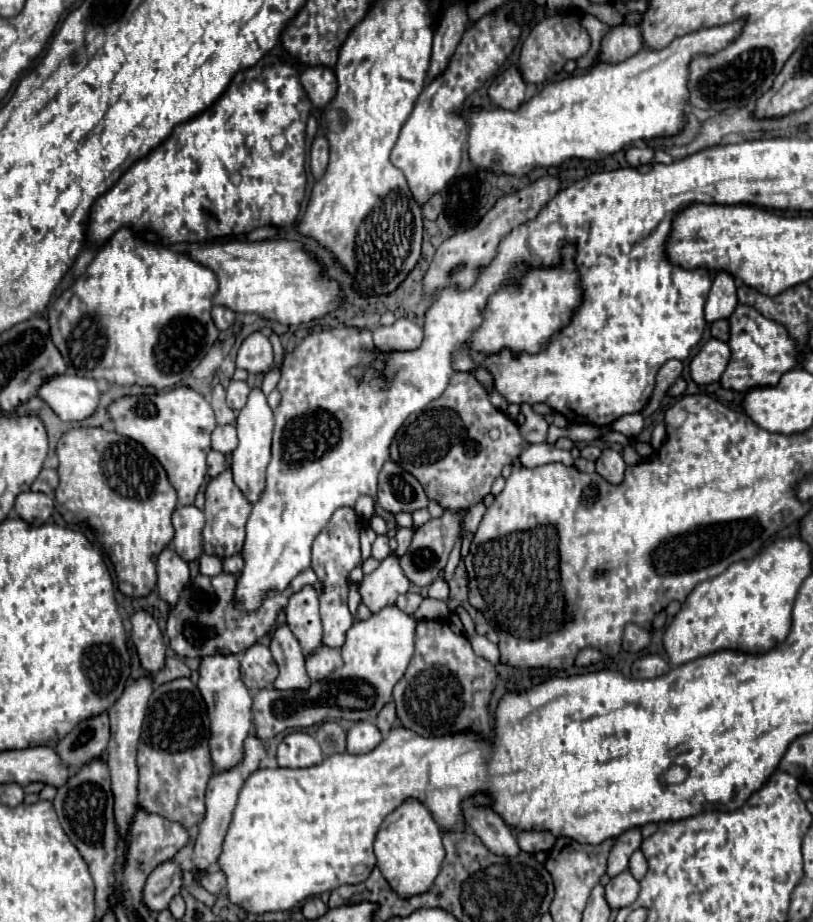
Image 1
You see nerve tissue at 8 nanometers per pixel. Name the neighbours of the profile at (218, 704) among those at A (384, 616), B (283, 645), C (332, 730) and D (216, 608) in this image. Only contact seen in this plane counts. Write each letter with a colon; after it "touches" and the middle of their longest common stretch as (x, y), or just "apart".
A: touches (251, 710)
B: apart
C: apart
D: touches (220, 652)

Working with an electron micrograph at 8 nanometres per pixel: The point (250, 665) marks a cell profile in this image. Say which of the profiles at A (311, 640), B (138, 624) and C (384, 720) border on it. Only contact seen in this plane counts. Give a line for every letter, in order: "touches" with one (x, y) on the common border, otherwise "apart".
A: apart
B: apart
C: apart

